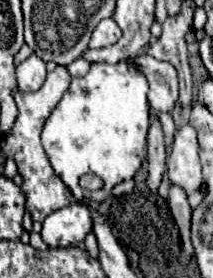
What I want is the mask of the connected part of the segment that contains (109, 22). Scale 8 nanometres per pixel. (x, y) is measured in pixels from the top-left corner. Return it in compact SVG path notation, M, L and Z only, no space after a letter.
M103 19L103 21L95 27L95 31L93 31L93 37L91 37L89 47L91 47L91 49L109 47L109 45L117 43L119 37L121 37L119 25L117 25L113 19Z

